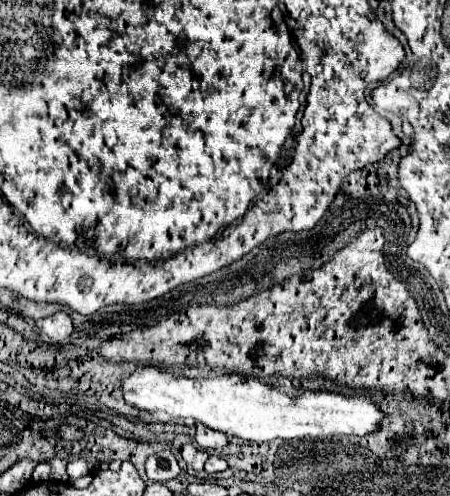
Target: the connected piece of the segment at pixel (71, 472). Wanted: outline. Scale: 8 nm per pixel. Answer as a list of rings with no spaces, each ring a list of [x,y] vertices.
[[[84,459],[72,460],[67,465],[67,474],[70,479],[78,479],[92,473],[94,464],[90,464]]]

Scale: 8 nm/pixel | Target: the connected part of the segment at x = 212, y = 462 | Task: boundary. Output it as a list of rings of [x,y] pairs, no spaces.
[[[210,456],[208,462],[206,462],[206,466],[204,466],[204,472],[206,472],[206,474],[214,474],[214,472],[222,472],[222,470],[226,470],[226,468],[228,468],[228,464],[226,464],[224,458]]]

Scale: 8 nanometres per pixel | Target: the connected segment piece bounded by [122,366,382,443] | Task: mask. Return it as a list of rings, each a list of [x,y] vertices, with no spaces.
[[[140,368],[132,376],[122,380],[122,390],[124,398],[128,404],[138,406],[140,410],[146,412],[164,412],[174,418],[192,418],[194,422],[202,422],[204,426],[224,432],[228,436],[236,436],[242,440],[252,440],[252,442],[270,442],[274,438],[316,438],[316,436],[364,436],[370,434],[378,428],[382,420],[380,408],[366,396],[342,396],[334,392],[306,392],[302,396],[286,396],[280,394],[268,386],[264,386],[256,378],[244,378],[238,374],[224,374],[220,378],[184,378],[172,372],[160,372],[158,368]]]

